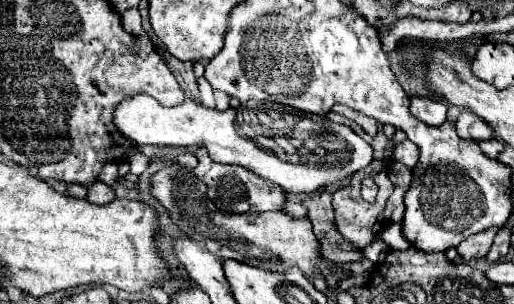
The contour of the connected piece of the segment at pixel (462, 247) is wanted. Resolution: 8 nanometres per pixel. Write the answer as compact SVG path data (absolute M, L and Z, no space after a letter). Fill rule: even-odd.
M495 226L483 230L483 232L477 232L477 234L469 236L467 240L463 240L457 246L457 250L459 250L459 254L463 258L485 258L487 252L489 252L489 248L491 248L491 242L493 242L495 234L497 234Z

